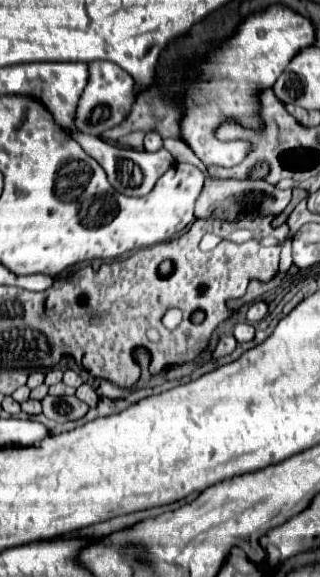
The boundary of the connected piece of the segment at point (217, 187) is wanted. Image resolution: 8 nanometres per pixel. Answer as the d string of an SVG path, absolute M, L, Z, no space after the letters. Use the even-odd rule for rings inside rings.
M207 179L205 181L205 189L195 205L195 215L201 219L201 217L219 217L219 219L233 219L239 209L241 209L241 203L247 201L247 199L255 199L253 203L263 211L263 213L281 213L287 203L291 201L291 191L281 191L281 189L275 189L271 183L267 181L217 181L217 179ZM273 197L273 201L271 201ZM261 199L261 201L257 201Z

